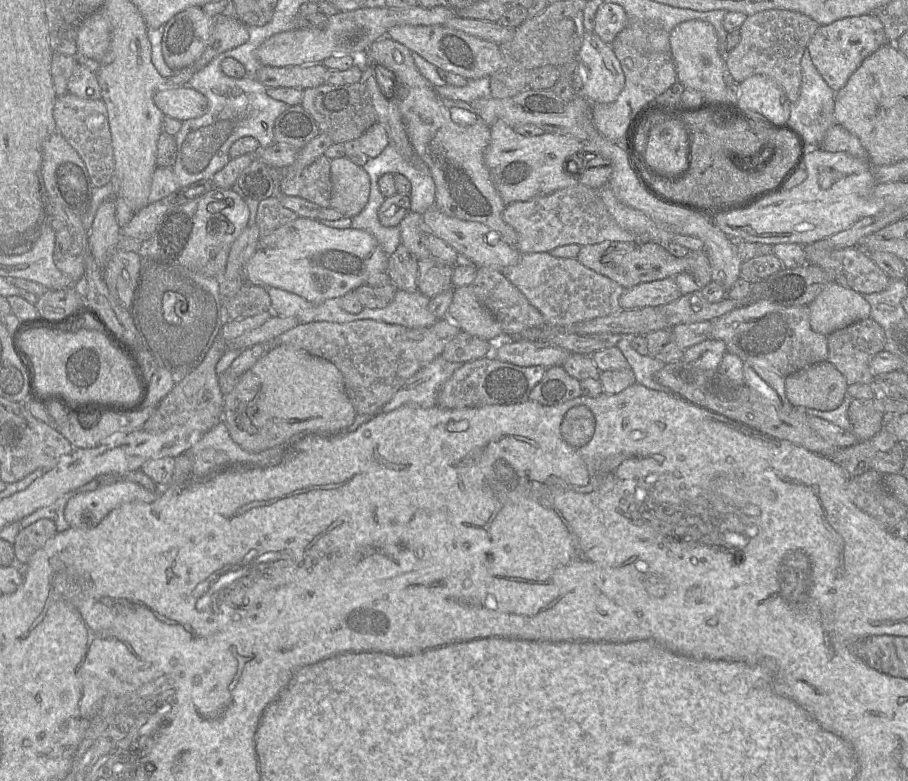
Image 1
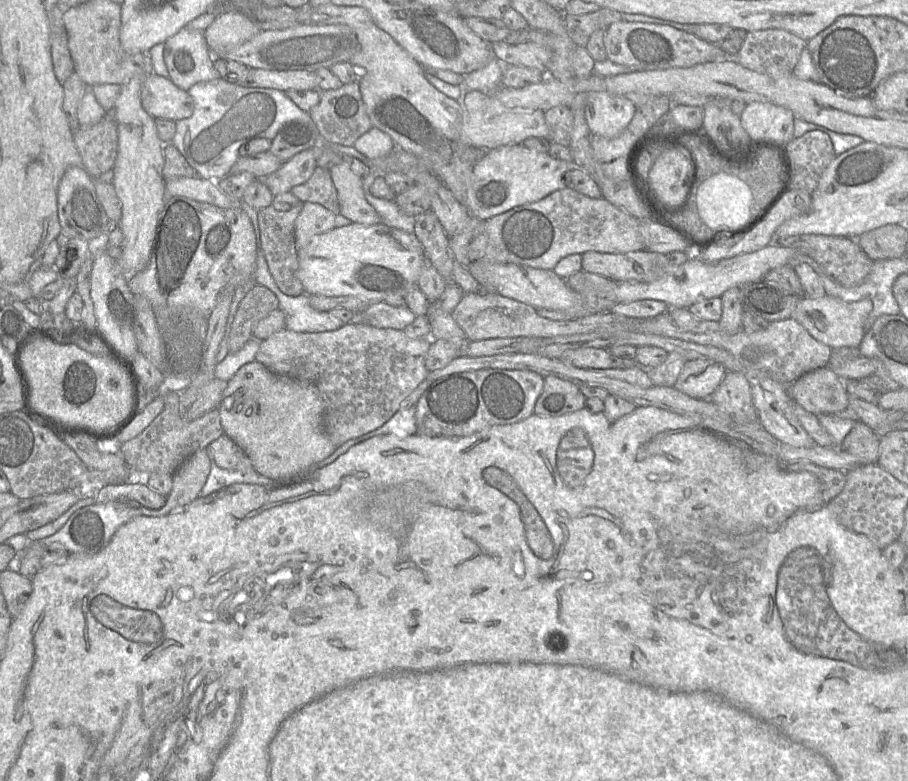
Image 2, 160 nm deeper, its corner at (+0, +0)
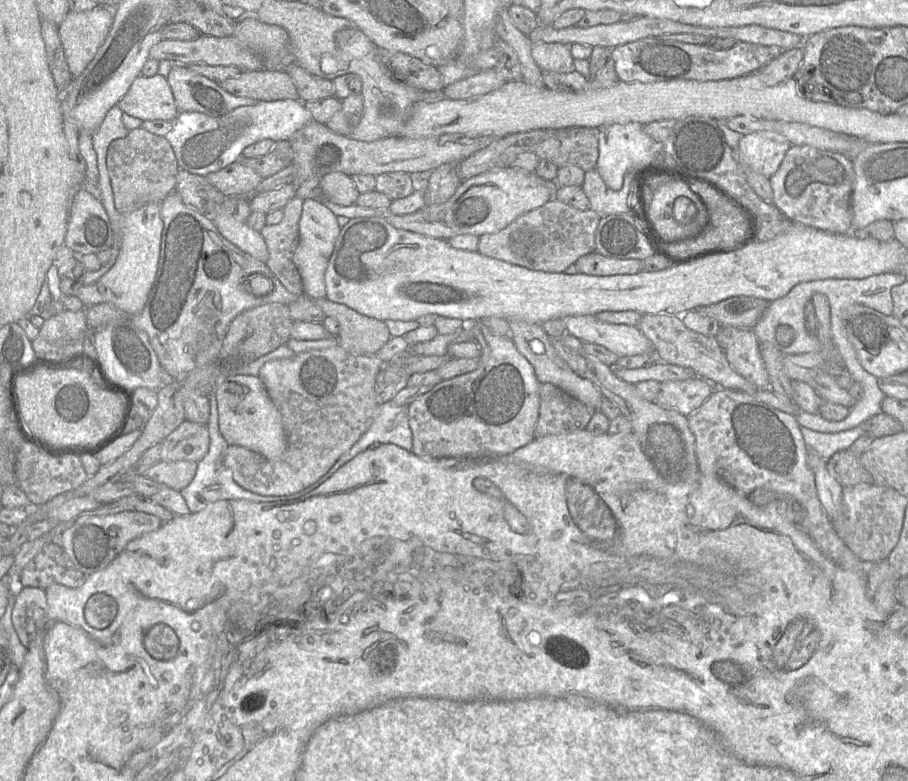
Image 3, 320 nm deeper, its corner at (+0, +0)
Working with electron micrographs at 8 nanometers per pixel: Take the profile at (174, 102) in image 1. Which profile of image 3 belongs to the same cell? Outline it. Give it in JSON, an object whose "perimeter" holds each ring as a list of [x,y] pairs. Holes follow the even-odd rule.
{"perimeter":[[[139,75],[117,103],[123,113],[142,121],[174,121],[179,110],[167,77]]]}

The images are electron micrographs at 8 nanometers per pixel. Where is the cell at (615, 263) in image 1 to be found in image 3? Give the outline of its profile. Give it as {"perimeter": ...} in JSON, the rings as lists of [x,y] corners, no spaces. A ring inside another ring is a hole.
{"perimeter":[[[597,252],[581,256],[575,265],[580,273],[594,276],[631,275],[643,270],[642,260],[607,257]]]}

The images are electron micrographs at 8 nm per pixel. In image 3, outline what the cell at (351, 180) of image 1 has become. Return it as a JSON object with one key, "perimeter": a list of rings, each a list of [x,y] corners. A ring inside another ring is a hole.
{"perimeter":[[[504,167],[461,182],[452,197],[444,203],[425,205],[405,215],[387,215],[394,227],[426,236],[448,240],[462,234],[481,236],[501,231],[521,215],[541,207],[554,197],[545,180],[536,173]]]}

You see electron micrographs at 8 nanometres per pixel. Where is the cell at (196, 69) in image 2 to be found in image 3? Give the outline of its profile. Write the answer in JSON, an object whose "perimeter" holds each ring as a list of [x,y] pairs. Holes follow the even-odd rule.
{"perimeter":[[[182,64],[172,65],[167,80],[179,112],[199,112],[220,117],[238,107],[261,101],[234,96],[217,82],[192,72]]]}

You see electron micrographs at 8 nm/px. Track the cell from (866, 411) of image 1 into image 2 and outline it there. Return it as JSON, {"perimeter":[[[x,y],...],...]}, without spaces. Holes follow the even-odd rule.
{"perimeter":[[[857,420],[838,449],[860,460],[860,464],[876,464],[879,457],[880,437],[865,423]]]}

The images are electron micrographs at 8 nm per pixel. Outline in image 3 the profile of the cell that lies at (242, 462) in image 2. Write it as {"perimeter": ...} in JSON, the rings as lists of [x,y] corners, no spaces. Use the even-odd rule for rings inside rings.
{"perimeter":[[[340,344],[264,363],[259,377],[281,414],[287,448],[281,458],[273,462],[245,447],[228,445],[222,455],[222,463],[232,471],[234,481],[246,490],[263,496],[289,496],[313,489],[313,484],[362,437],[376,418],[380,404],[376,398],[375,383],[384,365],[376,354],[354,355]]]}

